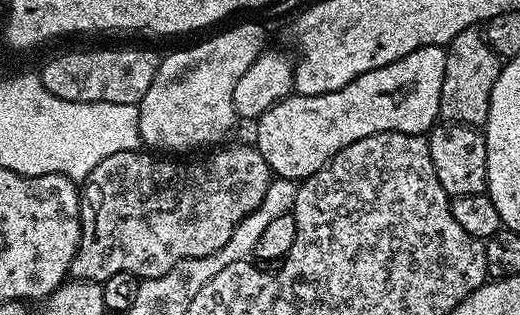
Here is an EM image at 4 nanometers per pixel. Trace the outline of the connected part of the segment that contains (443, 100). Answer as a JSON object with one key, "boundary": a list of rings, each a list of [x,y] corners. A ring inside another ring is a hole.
{"boundary":[[[480,29],[459,32],[455,40],[445,47],[443,92],[439,96],[439,115],[445,122],[458,122],[464,126],[484,127],[491,104],[491,88],[499,80],[503,62],[490,48]]]}

